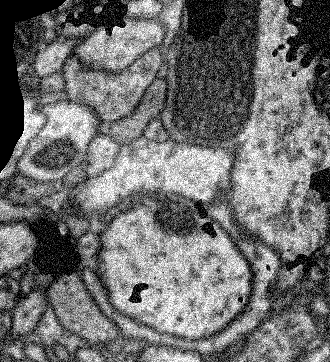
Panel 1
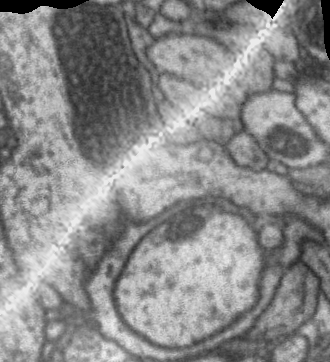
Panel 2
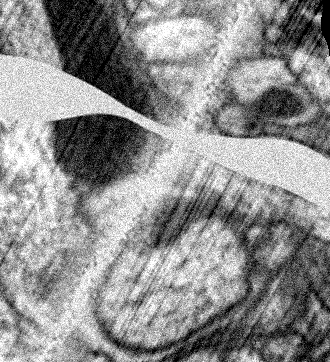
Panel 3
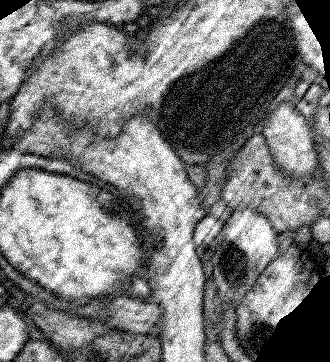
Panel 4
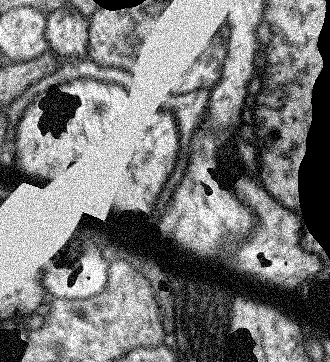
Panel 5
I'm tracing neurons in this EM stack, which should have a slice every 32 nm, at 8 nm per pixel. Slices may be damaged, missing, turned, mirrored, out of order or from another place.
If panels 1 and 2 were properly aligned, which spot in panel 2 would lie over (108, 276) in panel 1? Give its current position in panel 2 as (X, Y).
(260, 272)

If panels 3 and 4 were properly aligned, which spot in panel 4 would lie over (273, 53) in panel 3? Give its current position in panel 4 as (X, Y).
(281, 244)

